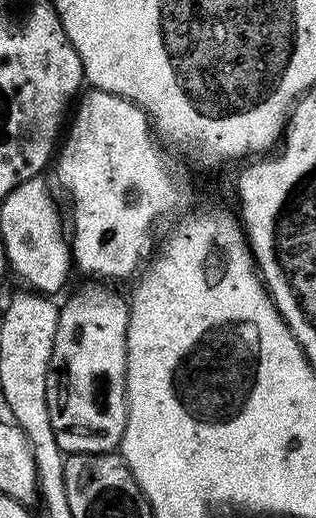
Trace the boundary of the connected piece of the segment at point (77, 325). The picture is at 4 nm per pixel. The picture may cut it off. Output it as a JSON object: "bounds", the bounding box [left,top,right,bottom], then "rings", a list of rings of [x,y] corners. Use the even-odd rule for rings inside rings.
{"bounds":[48,283,130,453],"rings":[[[90,283],[83,289],[78,289],[66,302],[61,302],[58,310],[58,326],[56,327],[56,343],[52,355],[53,381],[48,399],[48,415],[52,419],[52,431],[56,435],[56,443],[60,443],[62,452],[72,453],[113,453],[122,444],[124,427],[126,426],[126,332],[128,331],[128,319],[130,307],[125,296],[121,297],[114,288],[106,283]]]}

